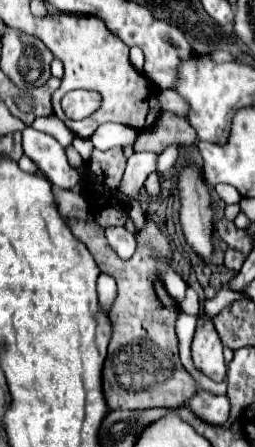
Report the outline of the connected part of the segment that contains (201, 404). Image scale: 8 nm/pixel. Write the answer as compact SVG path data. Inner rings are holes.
M197 389L197 395L191 399L189 409L209 425L225 425L229 417L229 399L227 395L217 397L203 389Z

